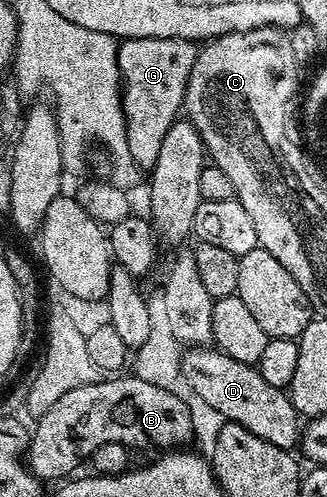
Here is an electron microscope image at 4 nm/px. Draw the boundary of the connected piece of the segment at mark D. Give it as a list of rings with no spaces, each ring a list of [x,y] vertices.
[[[189,347],[181,355],[182,373],[204,402],[215,407],[226,421],[238,421],[251,435],[275,443],[275,447],[293,451],[298,448],[303,421],[291,403],[288,392],[271,387],[254,366],[228,357],[216,347]]]

